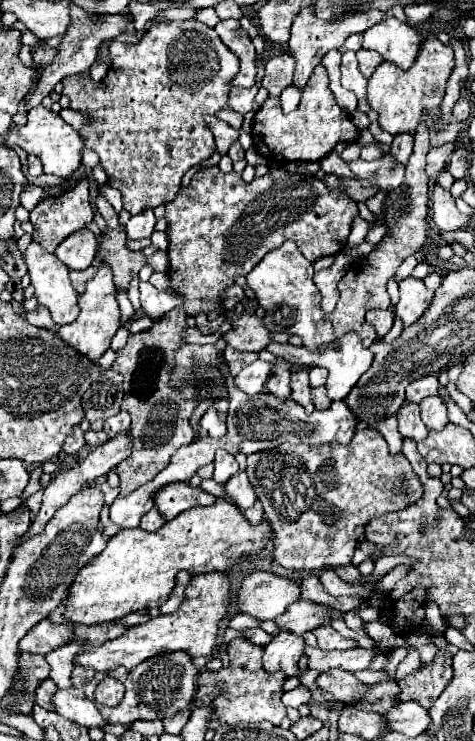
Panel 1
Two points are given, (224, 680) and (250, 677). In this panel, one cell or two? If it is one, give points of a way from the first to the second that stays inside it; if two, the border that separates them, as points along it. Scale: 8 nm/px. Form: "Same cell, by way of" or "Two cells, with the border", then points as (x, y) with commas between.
Same cell, by way of (237, 676)

